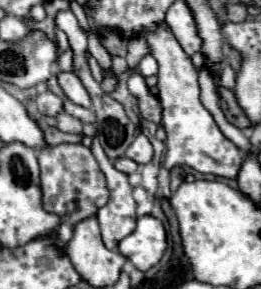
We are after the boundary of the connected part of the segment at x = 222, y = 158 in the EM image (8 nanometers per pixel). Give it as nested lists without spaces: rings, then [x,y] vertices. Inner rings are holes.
[[[167,25],[157,27],[157,31],[151,31],[145,39],[151,45],[151,55],[159,61],[157,89],[163,105],[163,127],[167,131],[167,153],[163,165],[167,169],[173,169],[175,165],[189,165],[199,173],[235,179],[237,167],[241,167],[243,151],[219,131],[211,113],[201,105],[197,71],[189,55],[181,49]]]

